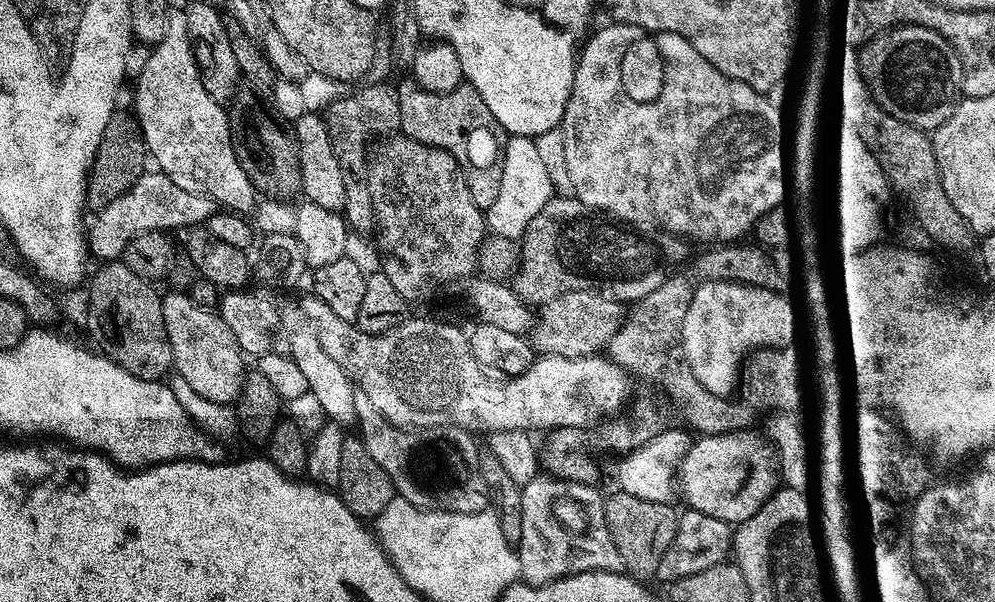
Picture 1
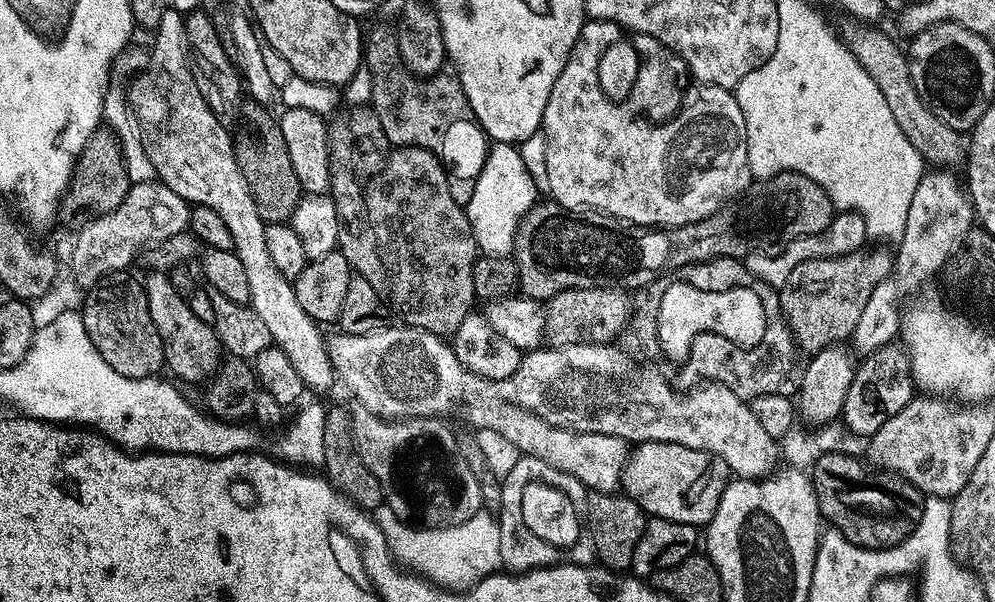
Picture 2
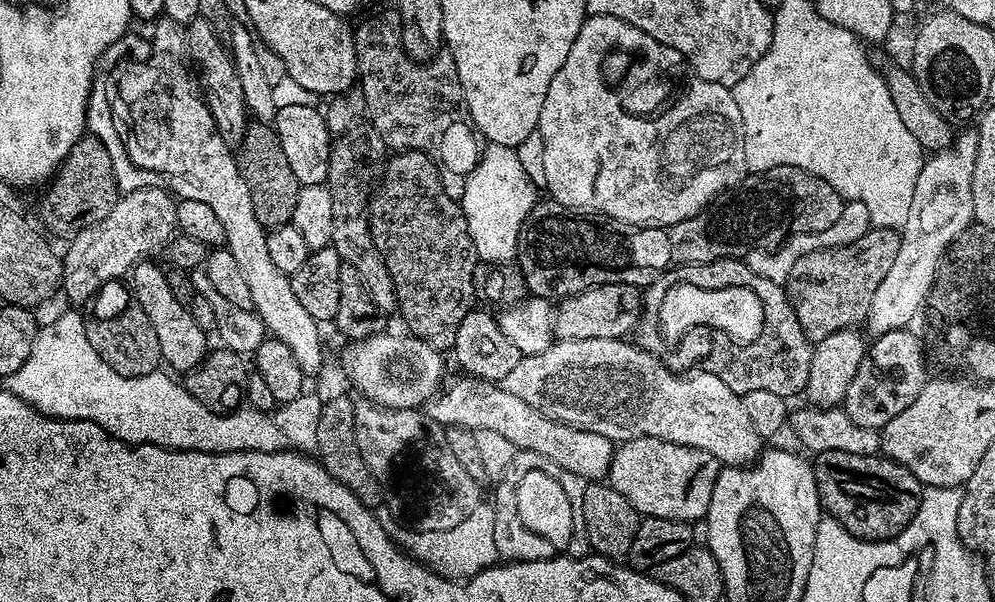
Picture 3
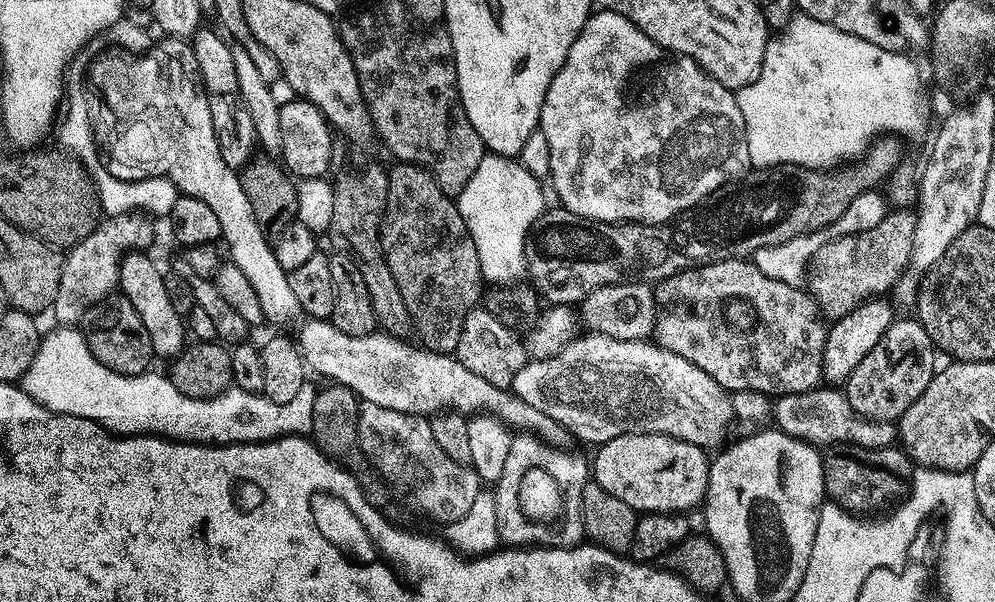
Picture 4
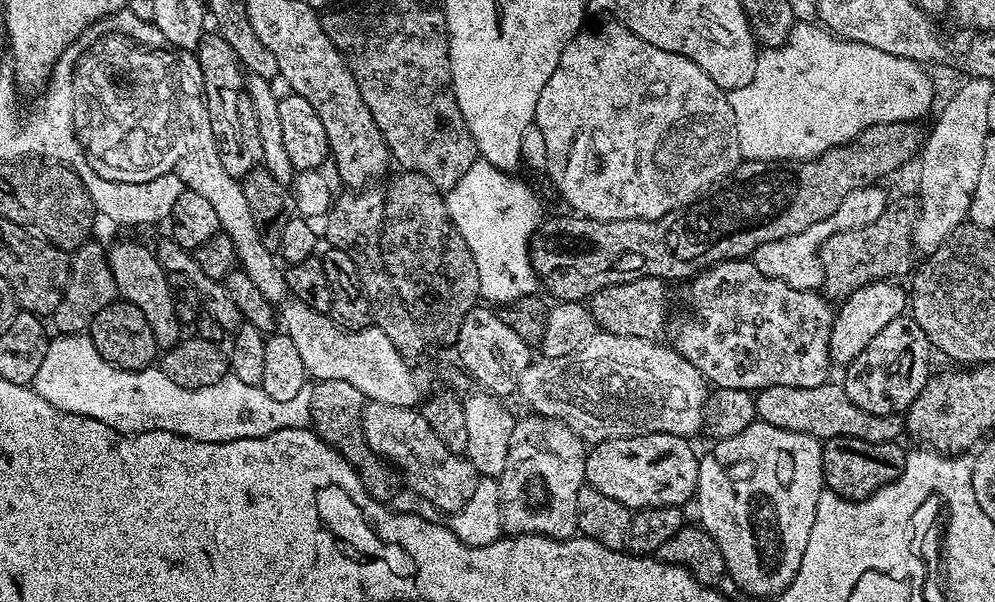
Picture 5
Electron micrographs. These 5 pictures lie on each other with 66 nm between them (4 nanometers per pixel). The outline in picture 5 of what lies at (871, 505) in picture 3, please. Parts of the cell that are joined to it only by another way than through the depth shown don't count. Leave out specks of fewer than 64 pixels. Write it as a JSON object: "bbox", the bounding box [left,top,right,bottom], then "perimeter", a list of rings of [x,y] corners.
{"bbox":[821,438,905,500],"perimeter":[[[830,438],[821,443],[822,450],[822,474],[824,475],[824,486],[827,491],[836,492],[845,496],[848,500],[865,500],[889,484],[896,483],[904,469],[905,449],[900,449],[899,443],[890,442],[862,442],[862,438]]]}

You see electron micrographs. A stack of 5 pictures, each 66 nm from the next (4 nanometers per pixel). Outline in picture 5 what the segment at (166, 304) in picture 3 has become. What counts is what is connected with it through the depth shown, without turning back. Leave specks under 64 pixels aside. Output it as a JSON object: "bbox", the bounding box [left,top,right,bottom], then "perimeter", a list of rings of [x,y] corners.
{"bbox":[106,240,182,350],"perimeter":[[[124,240],[112,249],[107,249],[106,259],[108,269],[116,283],[117,293],[129,304],[138,306],[142,310],[142,318],[150,325],[150,330],[156,339],[156,347],[167,350],[180,343],[182,339],[182,325],[178,314],[174,314],[174,302],[168,285],[168,273],[164,271],[155,251],[144,244],[135,244],[132,240]]]}

